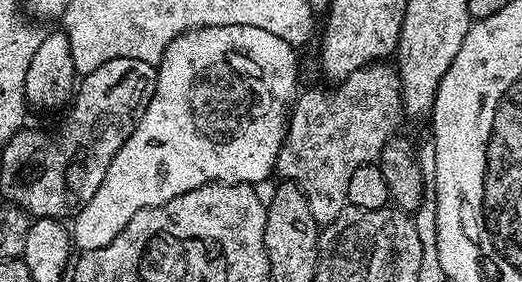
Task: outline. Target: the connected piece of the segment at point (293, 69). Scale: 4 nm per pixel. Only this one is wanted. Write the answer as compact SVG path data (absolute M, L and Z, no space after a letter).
M230 25L229 27L205 27L194 29L188 33L182 33L173 43L167 45L163 58L159 60L159 74L156 79L156 93L149 101L140 121L136 123L135 130L129 135L127 142L117 151L113 157L109 171L101 182L101 187L89 199L87 203L73 217L73 245L76 250L88 253L94 249L105 247L117 239L117 235L137 215L137 211L157 207L185 195L202 185L249 185L258 186L258 181L263 181L267 176L275 173L275 164L281 143L287 134L287 119L291 112L292 104L297 96L295 84L299 81L299 61L295 58L296 46L285 43L281 35L273 35L270 31L261 31L261 27L249 27L248 25Z

